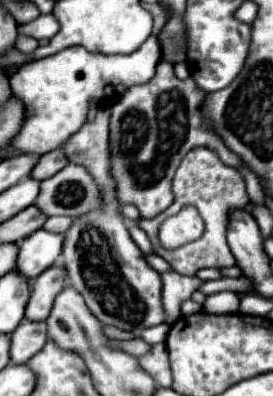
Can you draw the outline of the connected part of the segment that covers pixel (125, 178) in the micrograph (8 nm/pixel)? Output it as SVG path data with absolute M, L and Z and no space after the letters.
M161 60L153 80L129 88L123 98L111 106L109 146L115 196L121 204L133 204L143 218L155 218L173 204L171 180L179 162L191 148L207 146L235 170L239 170L239 166L247 166L235 152L227 150L223 140L219 140L219 134L211 130L211 124L203 114L205 96L207 92L199 90L193 78L179 80L173 74L173 66Z

